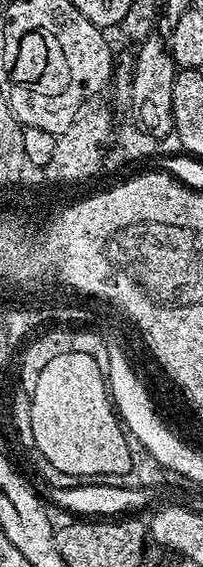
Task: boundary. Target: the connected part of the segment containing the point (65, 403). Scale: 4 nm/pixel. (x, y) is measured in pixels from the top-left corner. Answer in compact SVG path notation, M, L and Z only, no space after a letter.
M69 353L55 357L40 373L36 391L31 398L32 435L35 438L33 450L39 451L52 461L62 473L80 474L89 477L109 477L128 473L132 457L128 453L127 432L111 403L107 376L102 375L99 366L86 353Z

